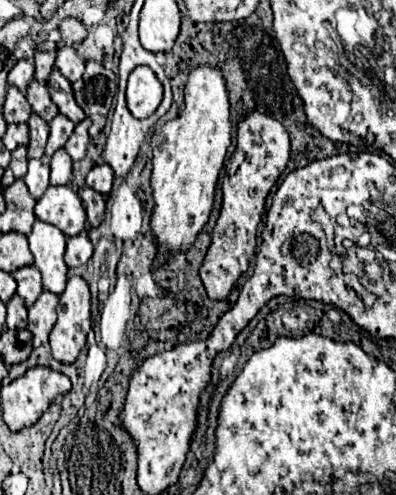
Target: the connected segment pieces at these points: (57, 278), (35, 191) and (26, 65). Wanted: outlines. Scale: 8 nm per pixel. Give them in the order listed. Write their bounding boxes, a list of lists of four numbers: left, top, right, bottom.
[[27,220,67,294],[23,156,51,200],[7,60,35,92]]

